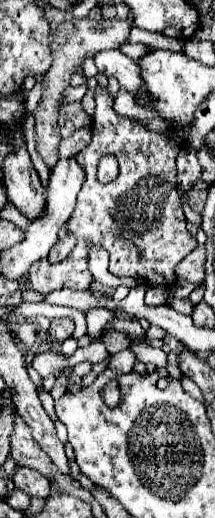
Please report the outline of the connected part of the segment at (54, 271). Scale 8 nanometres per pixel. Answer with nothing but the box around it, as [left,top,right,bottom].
[29,89,197,295]

